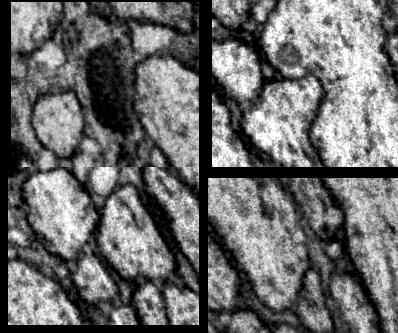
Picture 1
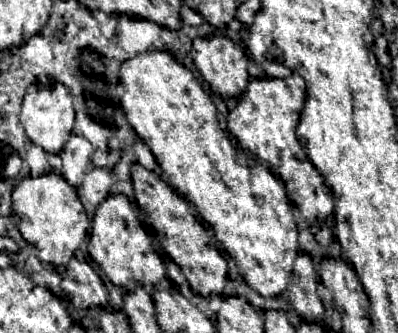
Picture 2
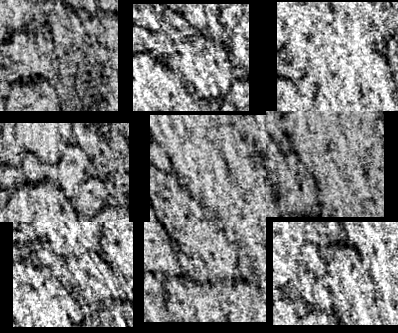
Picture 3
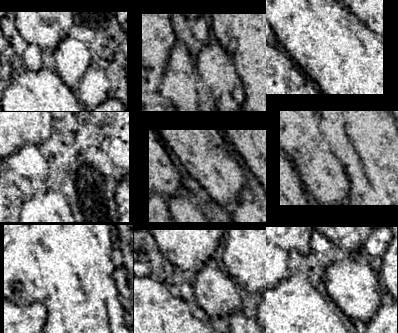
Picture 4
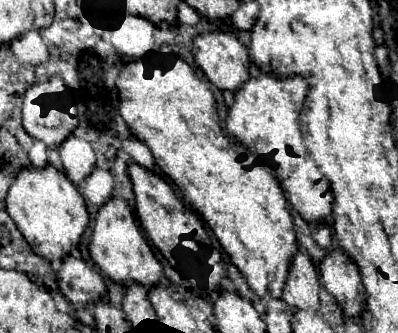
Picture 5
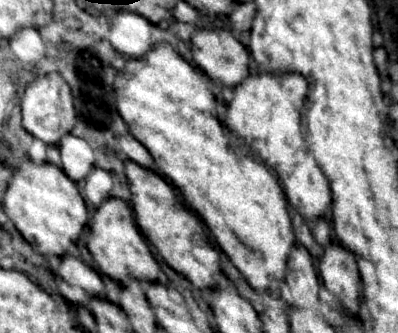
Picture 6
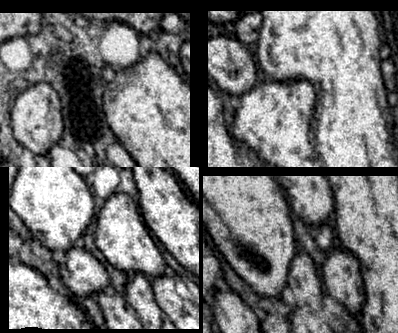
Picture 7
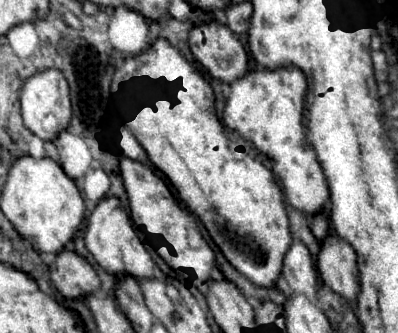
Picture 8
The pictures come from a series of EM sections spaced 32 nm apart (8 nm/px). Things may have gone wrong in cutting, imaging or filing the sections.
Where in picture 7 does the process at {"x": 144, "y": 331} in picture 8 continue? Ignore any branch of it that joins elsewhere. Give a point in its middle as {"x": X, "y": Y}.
{"x": 138, "y": 290}

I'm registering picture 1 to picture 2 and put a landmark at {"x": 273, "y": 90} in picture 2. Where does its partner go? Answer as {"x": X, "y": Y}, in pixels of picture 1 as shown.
{"x": 286, "y": 90}

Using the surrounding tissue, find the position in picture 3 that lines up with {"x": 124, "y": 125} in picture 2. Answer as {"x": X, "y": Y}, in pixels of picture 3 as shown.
{"x": 120, "y": 137}

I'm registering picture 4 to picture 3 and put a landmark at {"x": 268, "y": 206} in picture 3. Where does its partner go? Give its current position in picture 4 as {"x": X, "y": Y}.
{"x": 298, "y": 195}

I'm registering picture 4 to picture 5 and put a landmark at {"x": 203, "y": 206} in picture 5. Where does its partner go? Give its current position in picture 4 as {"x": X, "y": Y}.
{"x": 320, "y": 77}

